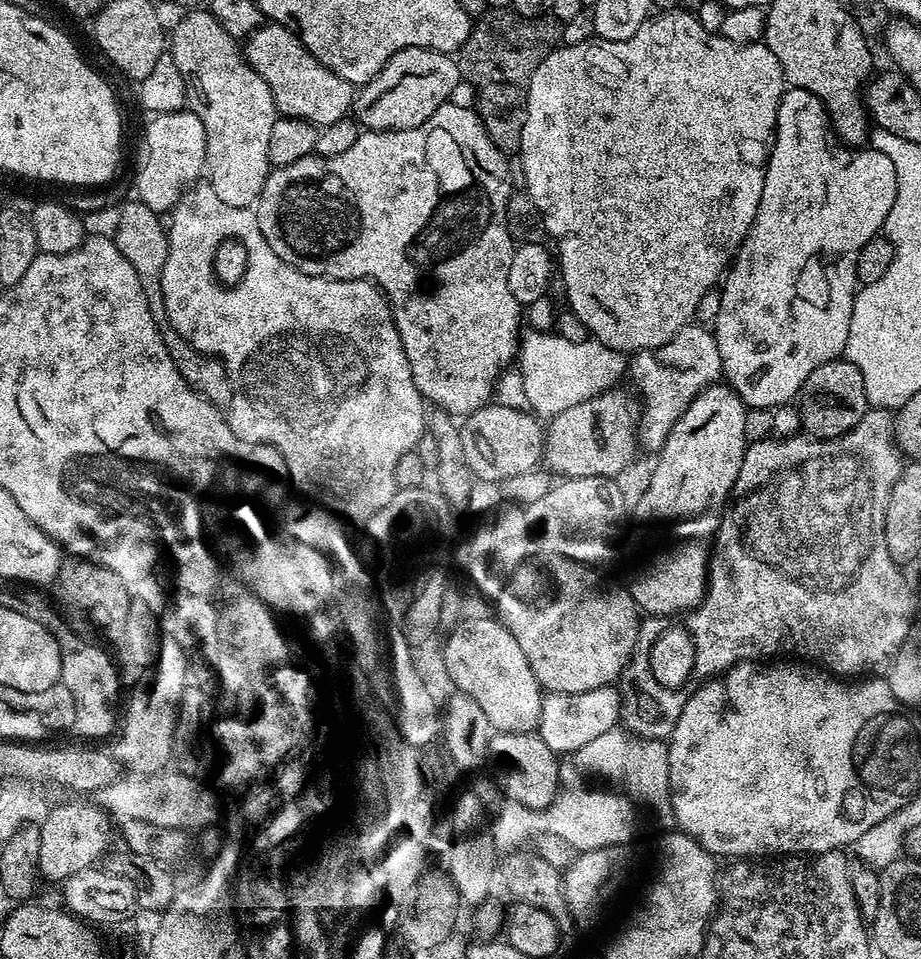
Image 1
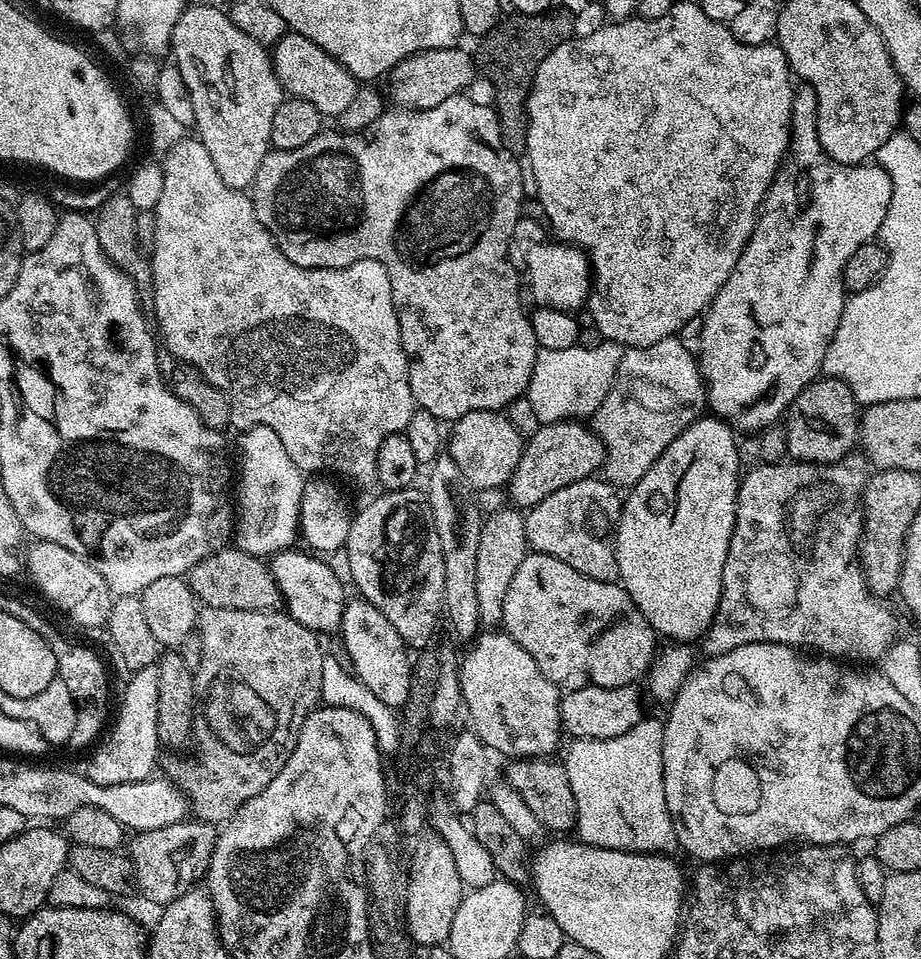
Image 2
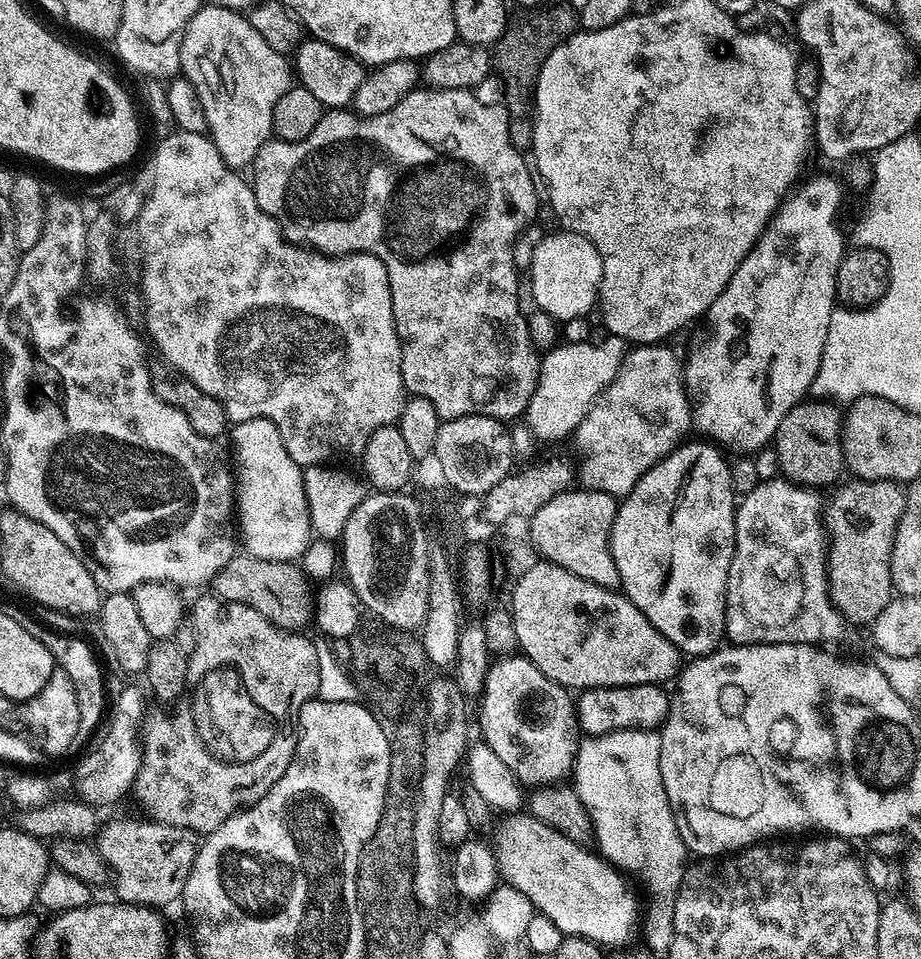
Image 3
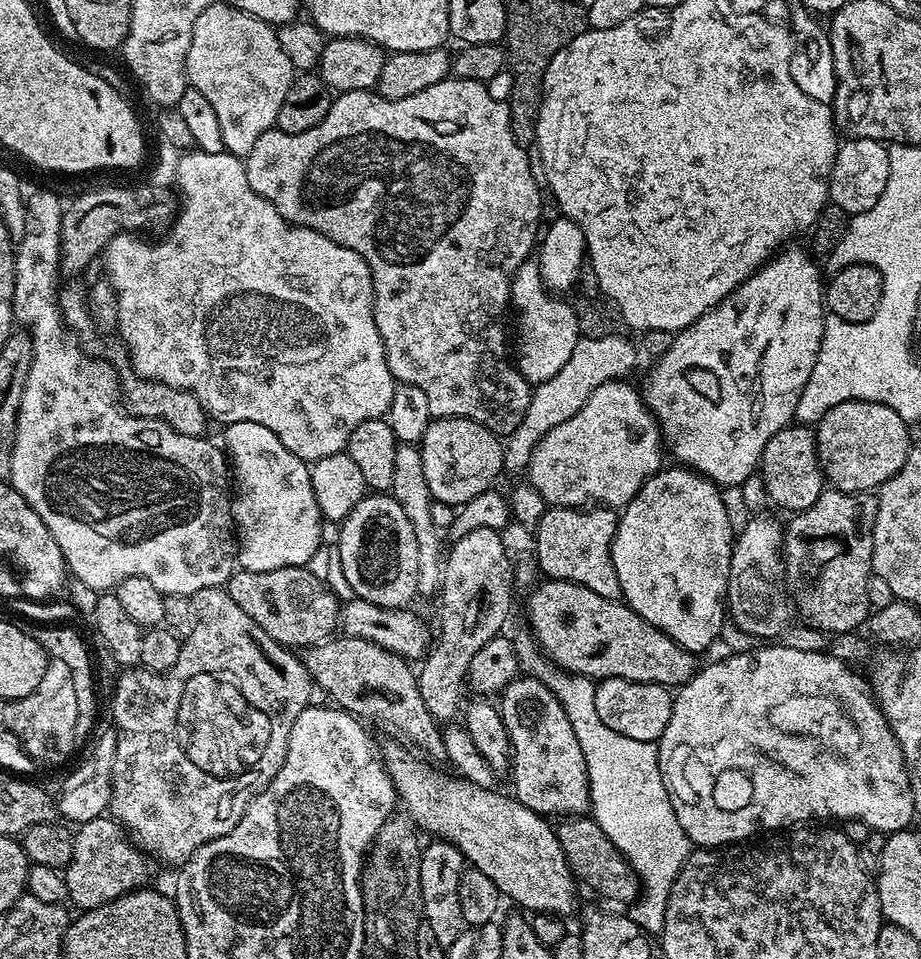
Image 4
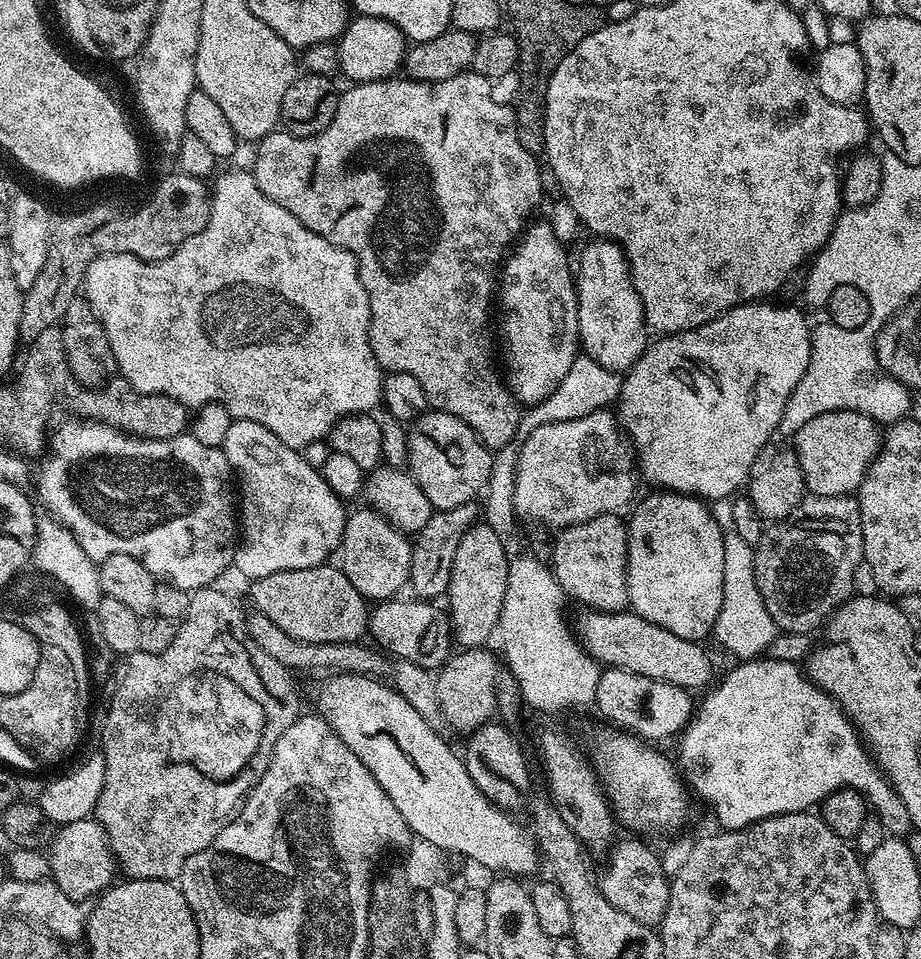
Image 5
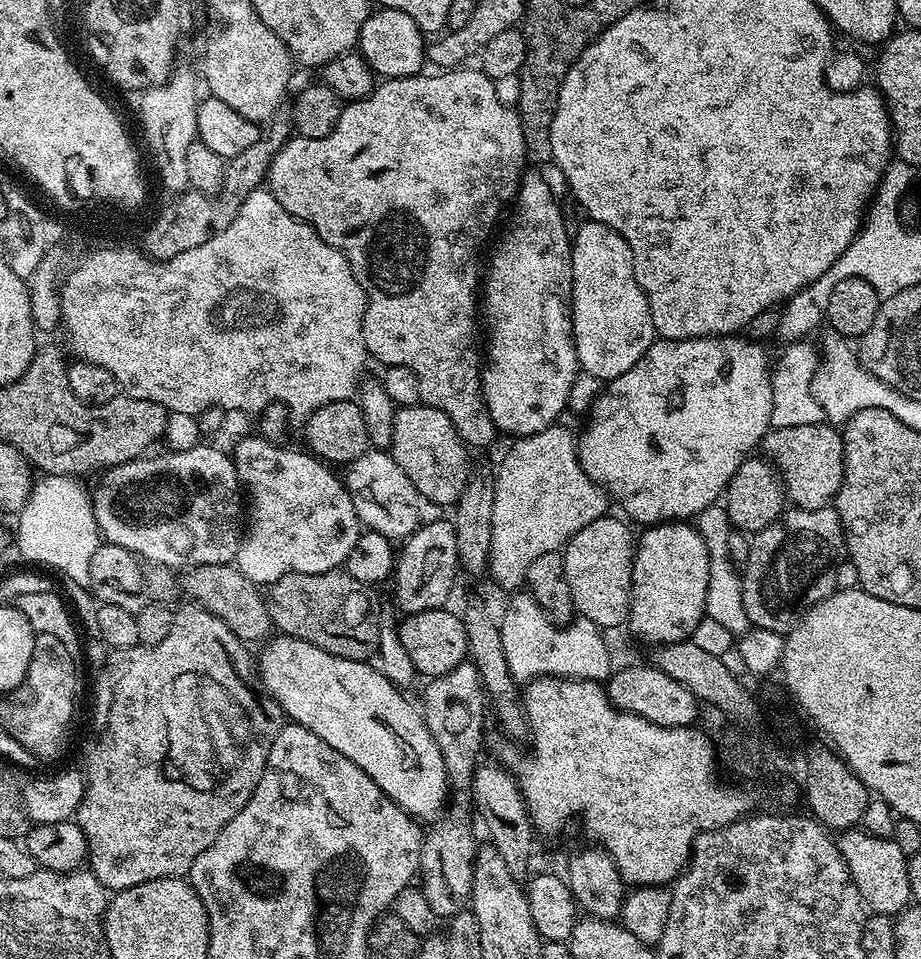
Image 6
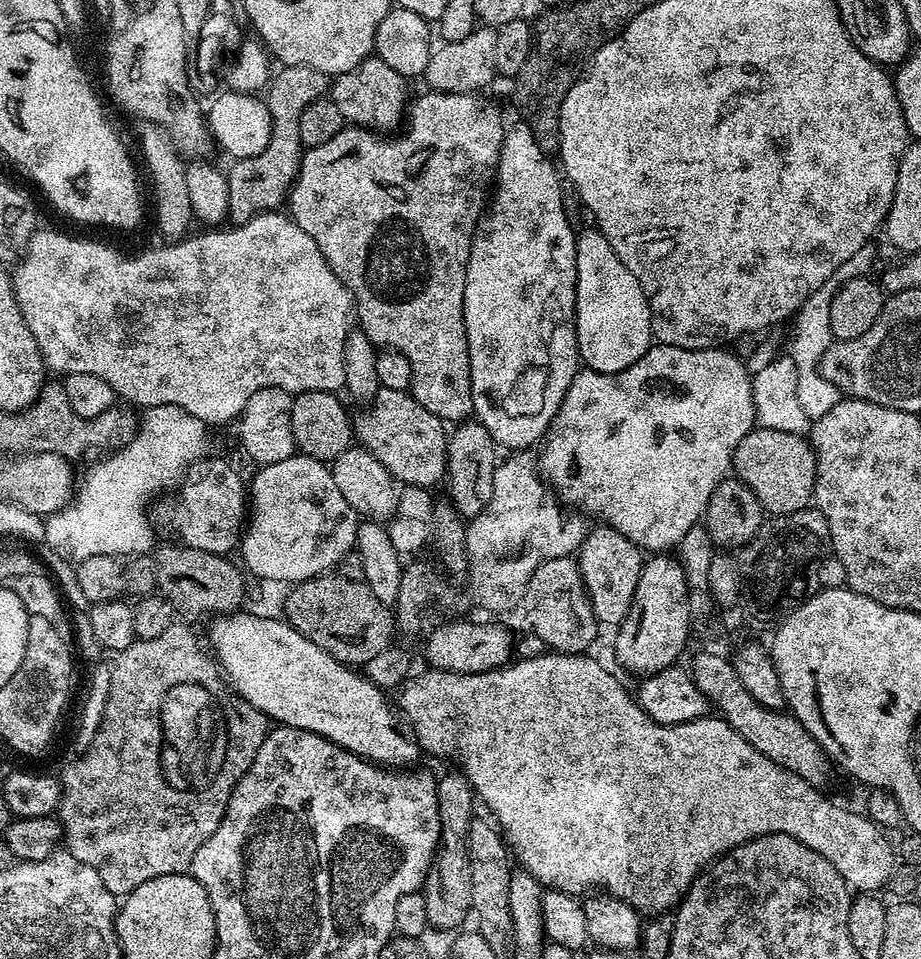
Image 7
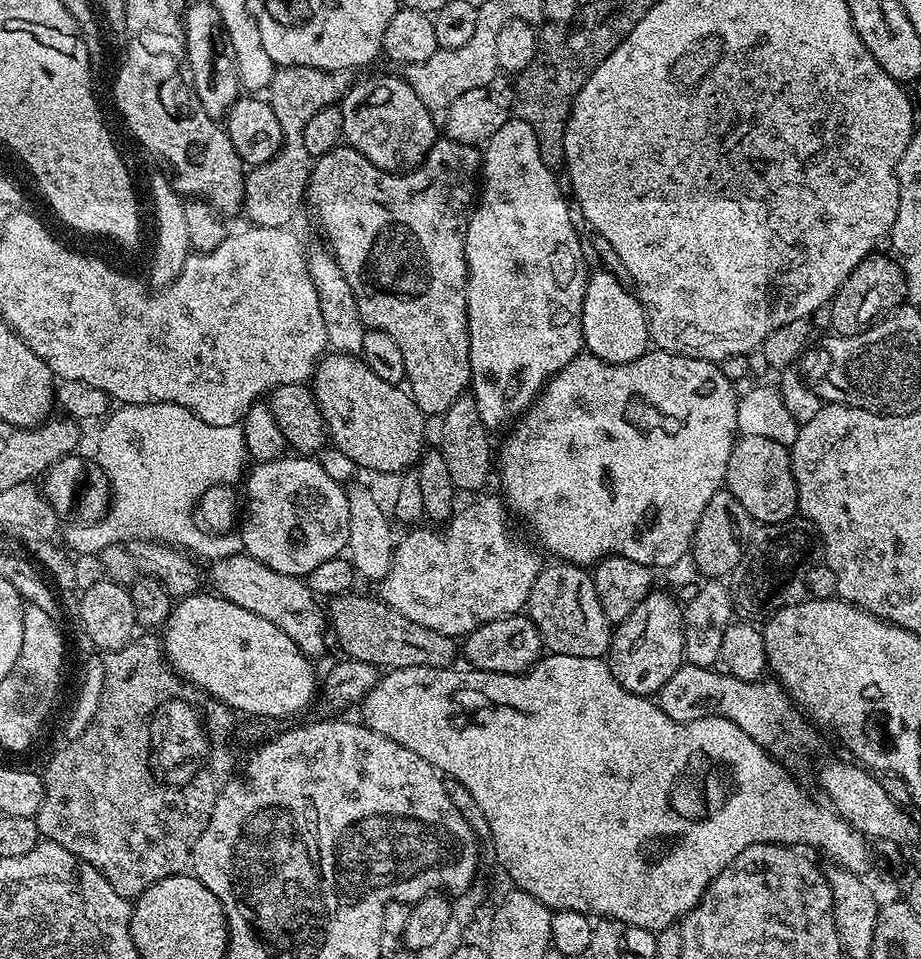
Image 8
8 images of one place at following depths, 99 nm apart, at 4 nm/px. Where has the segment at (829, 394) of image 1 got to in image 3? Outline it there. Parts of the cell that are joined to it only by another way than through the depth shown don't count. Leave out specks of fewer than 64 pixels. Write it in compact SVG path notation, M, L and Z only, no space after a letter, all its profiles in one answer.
M808 398L794 405L790 414L782 418L774 437L774 451L783 479L813 490L835 485L841 479L840 472L845 471L844 448L840 445L842 412L836 408L839 407L835 403Z

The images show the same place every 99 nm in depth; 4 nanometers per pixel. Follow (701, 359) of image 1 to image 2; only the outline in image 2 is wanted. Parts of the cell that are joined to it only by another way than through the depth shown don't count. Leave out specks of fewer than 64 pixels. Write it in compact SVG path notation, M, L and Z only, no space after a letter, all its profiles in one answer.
M679 335L662 338L654 346L645 348L624 348L620 354L618 370L612 383L612 389L602 398L602 406L590 417L590 427L597 438L604 444L603 479L620 490L631 489L654 462L699 417L706 412L706 385L700 374L697 357L680 341Z

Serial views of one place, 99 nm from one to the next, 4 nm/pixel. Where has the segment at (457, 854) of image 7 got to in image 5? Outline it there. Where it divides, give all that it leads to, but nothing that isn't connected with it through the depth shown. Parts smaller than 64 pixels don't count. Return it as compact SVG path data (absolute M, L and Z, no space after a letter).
M487 647L465 648L453 651L447 662L435 673L438 706L448 720L448 727L453 733L477 732L483 724L489 723L497 715L496 677L498 667L492 661Z

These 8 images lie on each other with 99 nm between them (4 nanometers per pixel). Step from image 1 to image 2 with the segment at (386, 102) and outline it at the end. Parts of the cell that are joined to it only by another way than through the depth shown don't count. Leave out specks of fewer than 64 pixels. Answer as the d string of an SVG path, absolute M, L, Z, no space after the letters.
M463 47L435 48L425 52L415 52L406 57L402 62L393 66L386 77L389 101L393 100L396 108L429 108L438 106L438 102L446 102L446 98L459 96L472 84L472 79L478 76L478 64L468 52L463 52Z

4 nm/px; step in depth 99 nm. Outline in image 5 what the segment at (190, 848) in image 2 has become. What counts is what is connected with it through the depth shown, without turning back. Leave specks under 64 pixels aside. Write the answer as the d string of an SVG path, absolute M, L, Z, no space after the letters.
M95 818L59 825L46 855L51 883L56 884L58 890L62 890L62 894L71 900L88 902L99 897L118 876L116 856L108 844L106 830L102 830Z

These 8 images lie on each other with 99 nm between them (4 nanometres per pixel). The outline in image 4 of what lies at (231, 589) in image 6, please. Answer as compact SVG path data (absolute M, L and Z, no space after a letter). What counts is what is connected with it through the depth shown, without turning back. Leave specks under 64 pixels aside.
M342 634L318 645L309 645L303 651L301 660L313 683L330 693L331 701L337 707L358 718L374 718L394 726L417 751L424 753L429 763L445 761L443 731L422 701L417 673L404 657L368 639Z

